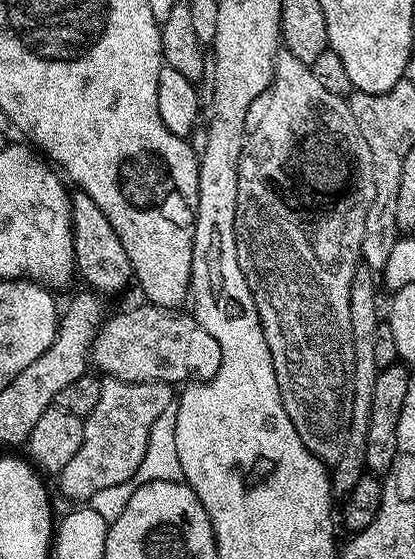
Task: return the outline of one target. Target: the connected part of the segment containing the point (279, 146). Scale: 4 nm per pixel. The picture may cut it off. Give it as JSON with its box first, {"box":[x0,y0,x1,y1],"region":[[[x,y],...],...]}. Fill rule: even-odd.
{"box":[235,47,375,467],"region":[[[284,47],[277,50],[277,58],[273,64],[273,84],[268,97],[269,106],[262,111],[257,130],[254,133],[252,130],[246,136],[245,146],[239,159],[239,195],[235,203],[235,243],[239,255],[239,267],[243,267],[247,287],[251,287],[255,307],[259,311],[263,335],[267,335],[267,347],[271,347],[271,363],[275,363],[275,379],[279,379],[283,407],[291,423],[295,423],[295,431],[299,431],[299,439],[303,439],[305,446],[319,460],[325,462],[326,466],[331,467],[337,462],[339,455],[343,455],[343,443],[347,443],[347,431],[351,423],[353,348],[351,347],[350,294],[352,280],[358,266],[362,264],[361,248],[363,247],[363,227],[367,223],[367,211],[375,199],[375,171],[371,159],[371,147],[367,147],[367,139],[363,139],[363,131],[359,131],[359,123],[355,123],[355,115],[351,115],[348,100],[339,95],[331,95],[331,91],[325,90],[316,81],[312,68],[305,65],[303,59],[295,59],[295,55],[291,55],[291,51]]]}

